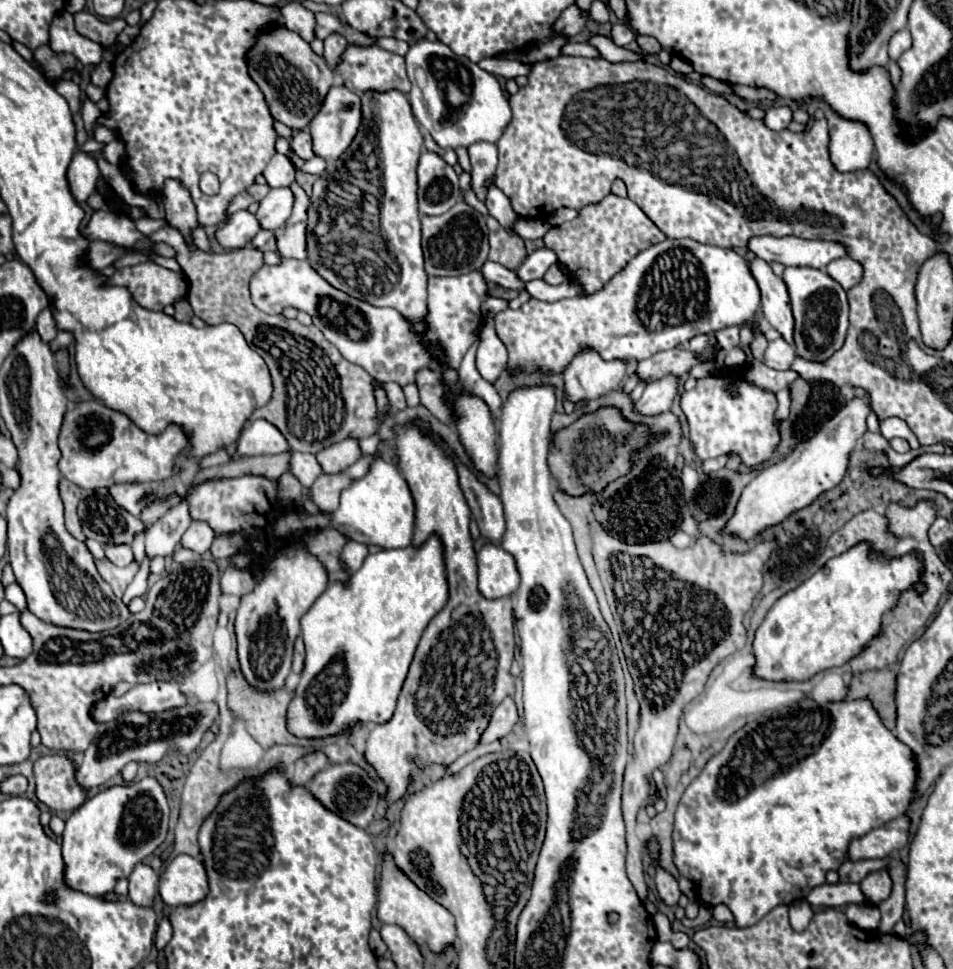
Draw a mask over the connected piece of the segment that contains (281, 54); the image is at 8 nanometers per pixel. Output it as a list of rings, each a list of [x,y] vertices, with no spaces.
[[[282,26],[280,30],[272,30],[272,34],[264,34],[264,38],[256,42],[256,46],[248,52],[248,66],[254,82],[266,96],[270,114],[292,130],[308,128],[312,118],[320,112],[330,86],[334,84],[334,72],[324,58],[314,54],[310,44],[298,34],[292,34],[292,30]]]

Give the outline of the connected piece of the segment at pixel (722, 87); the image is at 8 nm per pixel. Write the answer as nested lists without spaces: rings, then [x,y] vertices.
[[[709,76],[702,77],[702,84],[710,91],[717,94],[733,94],[733,90],[730,84],[714,79]]]

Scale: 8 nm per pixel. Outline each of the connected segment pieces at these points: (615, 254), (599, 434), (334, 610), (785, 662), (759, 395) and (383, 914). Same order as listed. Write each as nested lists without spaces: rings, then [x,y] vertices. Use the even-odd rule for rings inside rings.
[[[608,194],[596,206],[586,206],[580,210],[580,216],[572,222],[564,222],[554,226],[546,236],[544,244],[556,250],[560,264],[568,270],[568,274],[578,280],[584,292],[598,290],[608,282],[614,274],[618,274],[640,250],[666,240],[660,228],[640,210],[636,202],[630,198],[620,198]]]
[[[602,408],[594,414],[582,416],[572,426],[560,430],[556,434],[556,450],[550,452],[548,464],[552,478],[560,484],[568,494],[584,494],[584,492],[600,492],[608,482],[626,474],[630,464],[630,452],[646,442],[642,426],[632,426],[618,416],[614,408]]]
[[[436,536],[418,550],[408,546],[370,554],[362,568],[356,570],[346,584],[330,584],[302,618],[306,660],[300,684],[288,704],[288,732],[298,738],[318,740],[350,732],[356,724],[386,724],[394,716],[398,694],[414,658],[416,644],[428,622],[444,608],[446,600],[448,582],[442,560],[442,544]]]
[[[866,542],[828,560],[826,566],[822,566],[812,578],[802,582],[796,590],[784,594],[766,614],[764,622],[756,630],[754,644],[752,644],[752,652],[756,658],[754,676],[772,682],[804,682],[822,670],[846,664],[866,646],[866,642],[872,636],[878,634],[882,614],[894,608],[898,592],[910,586],[922,590],[922,586],[918,584],[920,572],[922,572],[922,562],[916,554],[884,560],[884,556],[870,554]]]
[[[728,368],[726,374],[698,378],[696,386],[682,394],[680,408],[688,420],[690,444],[700,460],[736,454],[744,466],[756,468],[776,454],[780,444],[780,424],[774,420],[778,410],[776,394],[748,382],[738,368]],[[730,388],[736,392],[732,394]]]
[[[392,852],[382,854],[382,878],[378,884],[378,908],[376,916],[382,924],[396,924],[408,932],[416,942],[426,942],[434,952],[442,952],[446,946],[456,942],[456,928],[452,914],[422,892],[394,862]]]

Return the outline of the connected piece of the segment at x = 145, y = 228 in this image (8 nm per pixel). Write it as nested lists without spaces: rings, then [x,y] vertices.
[[[142,218],[142,220],[138,220],[136,222],[136,228],[142,232],[142,234],[154,234],[154,232],[158,232],[158,228],[164,228],[164,226],[168,226],[166,224],[166,220],[162,220],[162,222],[158,222],[158,220],[152,220],[152,218]]]

